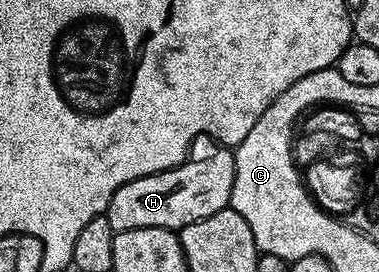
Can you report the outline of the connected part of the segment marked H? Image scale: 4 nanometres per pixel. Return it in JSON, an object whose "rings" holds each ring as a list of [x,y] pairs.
{"rings":[[[215,150],[219,151],[204,159],[191,157],[178,167],[137,177],[137,181],[121,185],[121,189],[113,193],[105,212],[109,225],[115,232],[146,227],[178,229],[193,221],[213,217],[218,211],[228,210],[235,180],[235,157],[230,150]]]}

